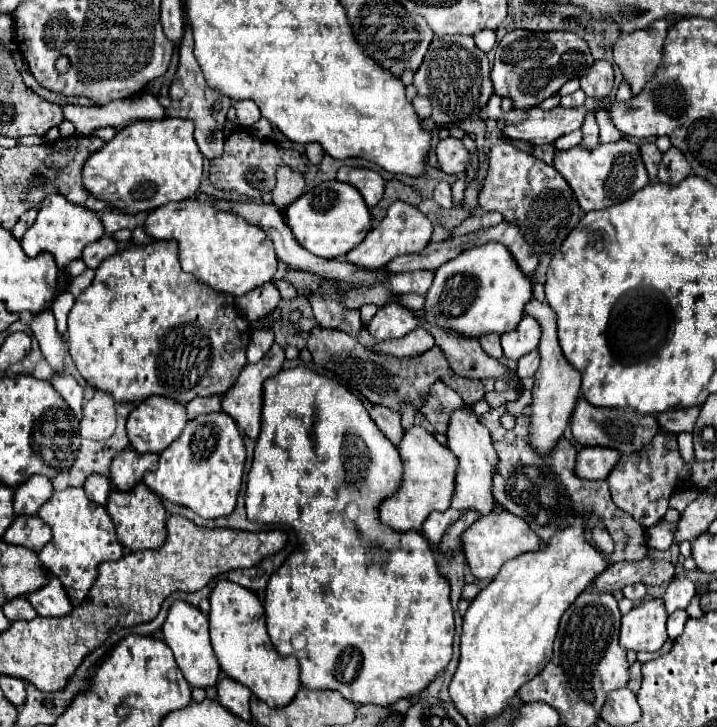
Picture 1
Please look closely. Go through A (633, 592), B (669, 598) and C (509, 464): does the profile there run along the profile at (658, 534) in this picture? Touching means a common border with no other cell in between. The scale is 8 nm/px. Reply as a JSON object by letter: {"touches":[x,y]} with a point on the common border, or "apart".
{"A":"apart","B":"apart","C":{"touches":[644,538]}}

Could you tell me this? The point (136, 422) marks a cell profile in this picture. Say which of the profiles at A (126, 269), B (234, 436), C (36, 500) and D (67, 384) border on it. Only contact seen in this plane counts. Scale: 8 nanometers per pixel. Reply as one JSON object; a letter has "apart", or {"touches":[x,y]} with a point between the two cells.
{"A":{"touches":[164,397]},"B":{"touches":[175,439]},"C":"apart","D":"apart"}

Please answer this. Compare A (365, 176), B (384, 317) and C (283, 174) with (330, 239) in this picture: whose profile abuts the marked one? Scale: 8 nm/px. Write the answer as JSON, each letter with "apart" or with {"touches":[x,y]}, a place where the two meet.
{"A":{"touches":[356,189]},"B":"apart","C":{"touches":[293,203]}}

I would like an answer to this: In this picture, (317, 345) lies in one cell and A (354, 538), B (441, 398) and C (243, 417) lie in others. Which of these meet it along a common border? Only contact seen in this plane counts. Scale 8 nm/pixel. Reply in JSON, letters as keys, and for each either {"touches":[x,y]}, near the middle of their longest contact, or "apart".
{"A":{"touches":[341,382]},"B":{"touches":[448,387]},"C":"apart"}

